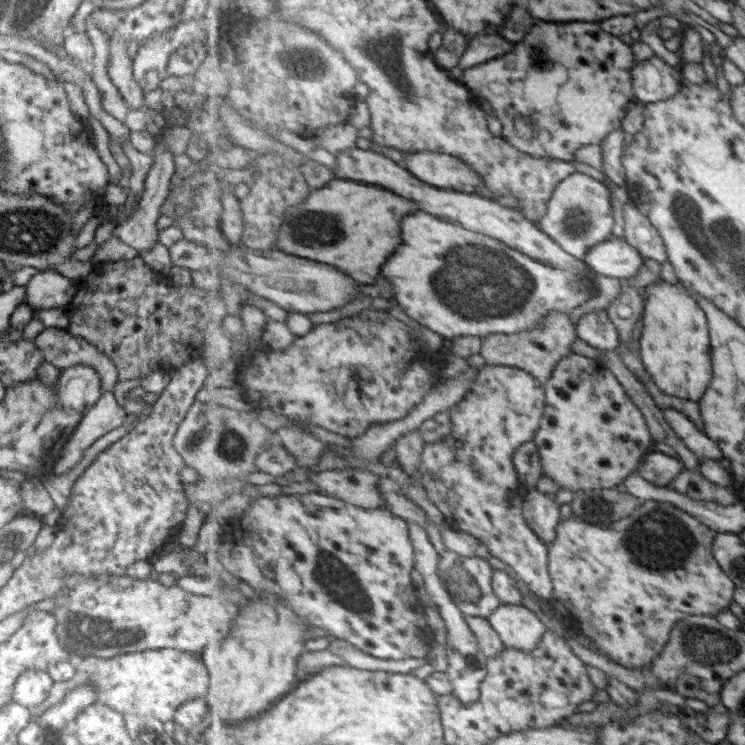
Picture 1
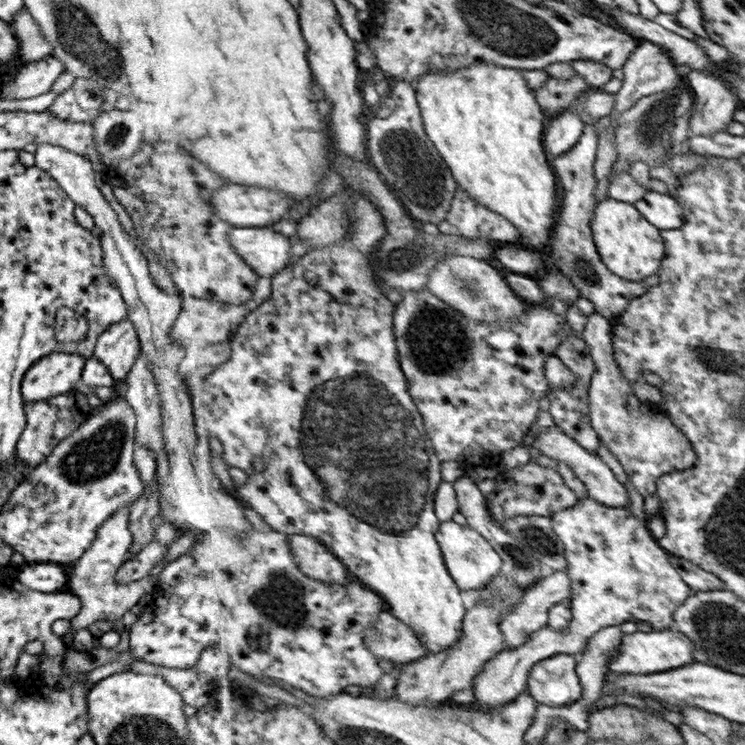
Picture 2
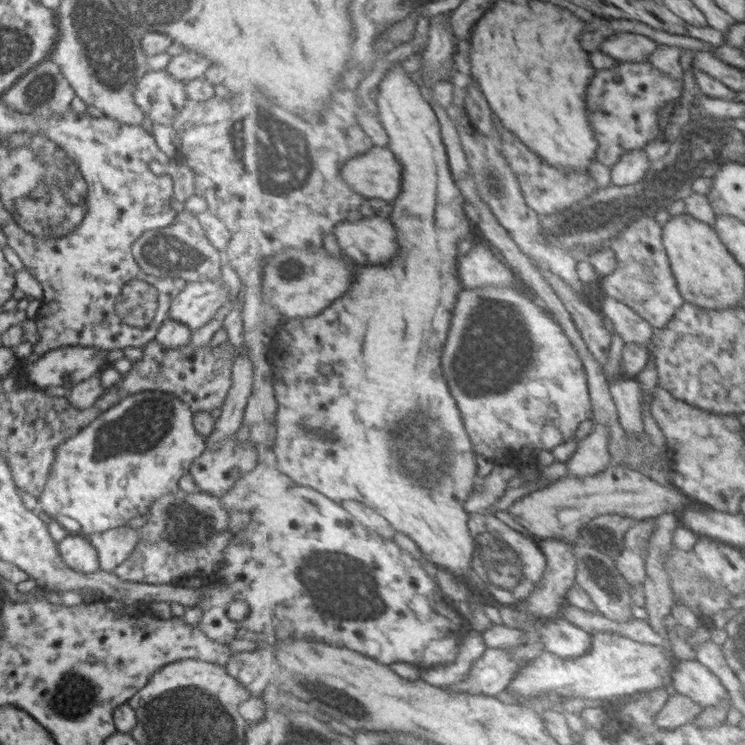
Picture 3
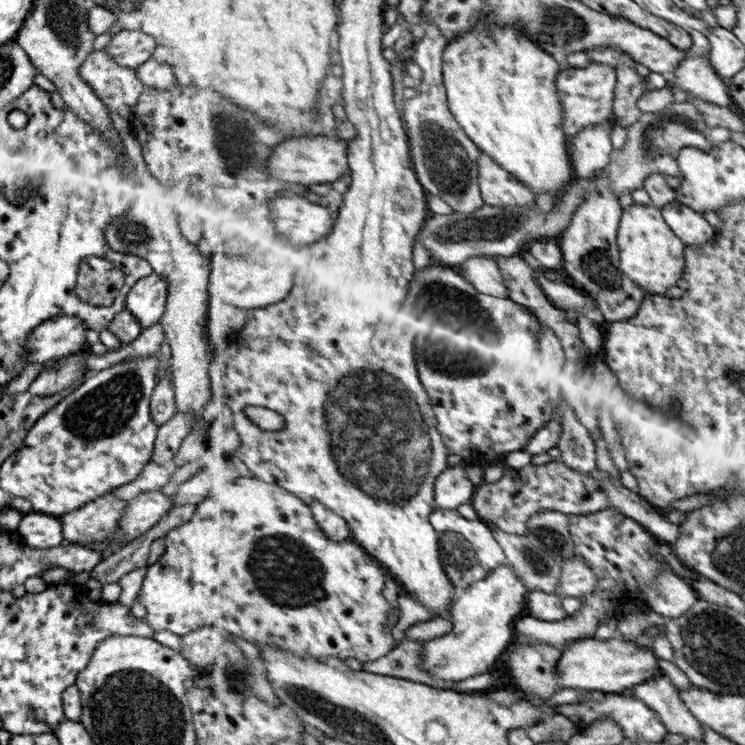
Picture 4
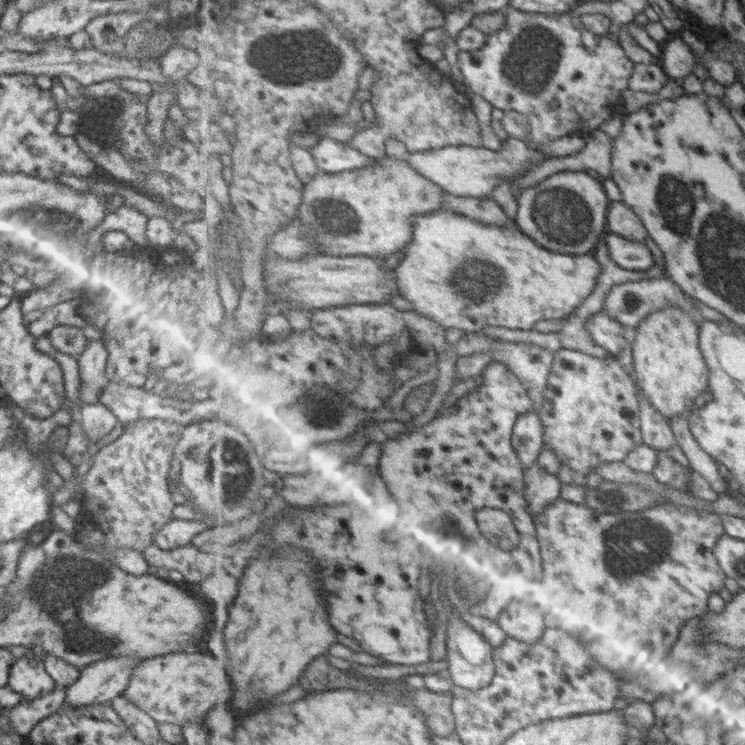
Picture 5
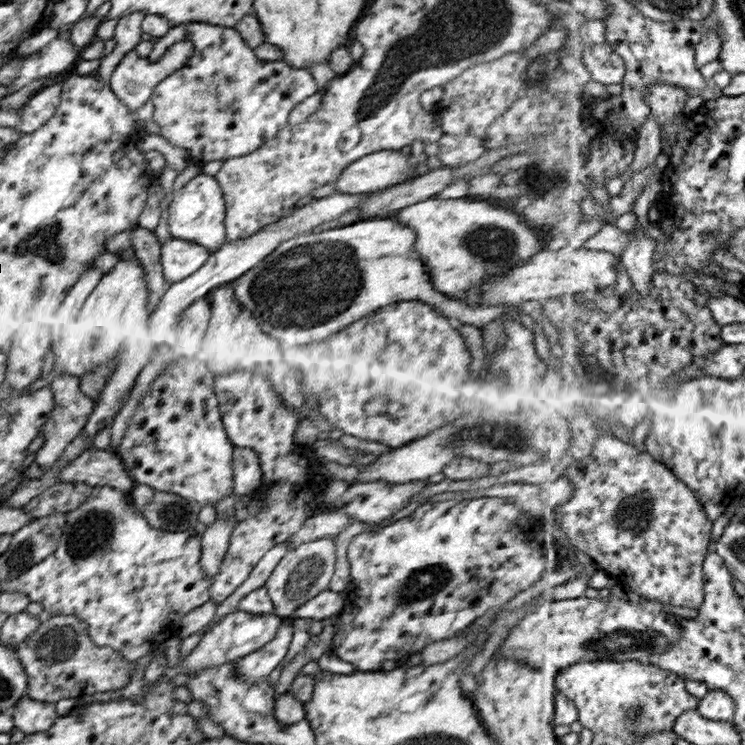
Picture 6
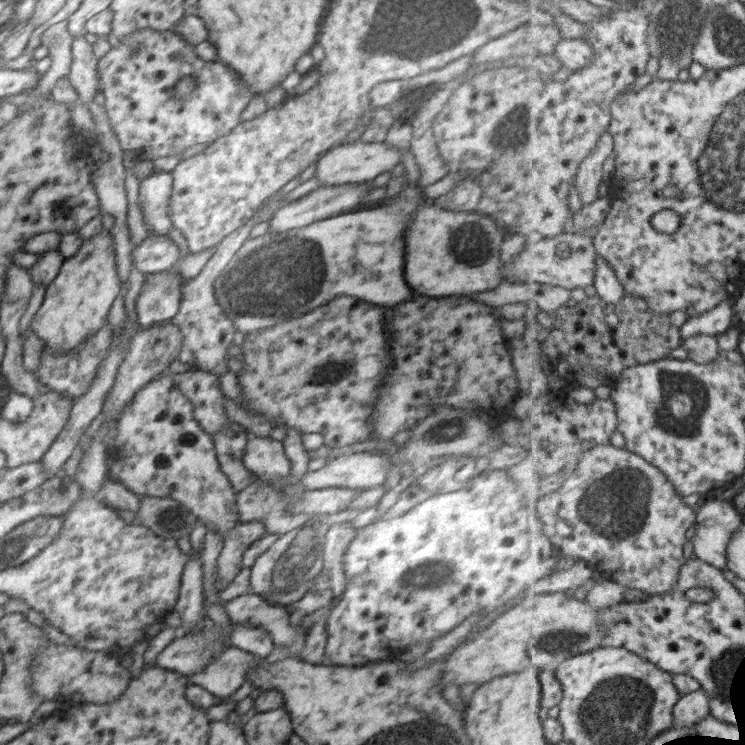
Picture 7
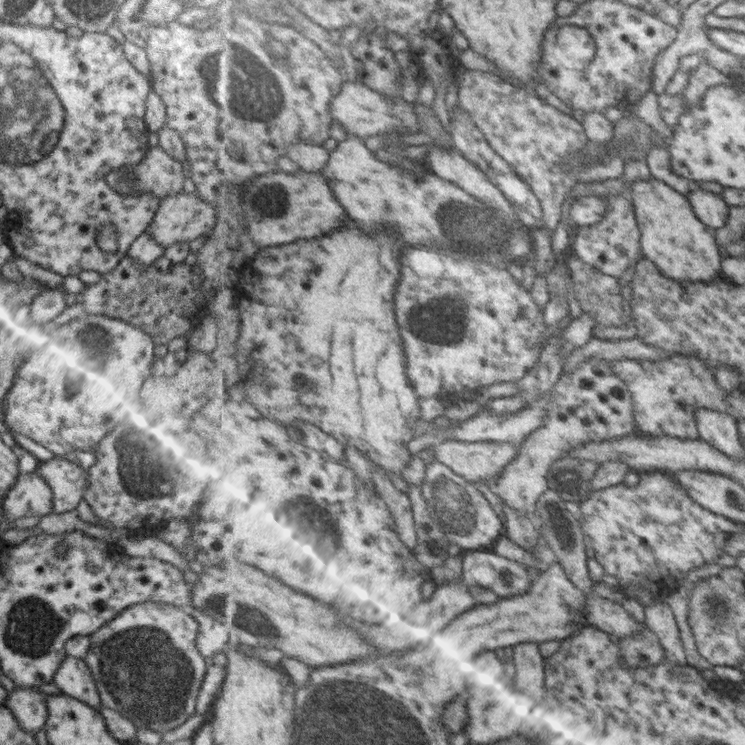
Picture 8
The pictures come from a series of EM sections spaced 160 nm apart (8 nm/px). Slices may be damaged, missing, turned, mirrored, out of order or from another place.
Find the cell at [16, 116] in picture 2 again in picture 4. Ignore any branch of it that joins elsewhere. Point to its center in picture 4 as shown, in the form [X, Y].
[119, 87]

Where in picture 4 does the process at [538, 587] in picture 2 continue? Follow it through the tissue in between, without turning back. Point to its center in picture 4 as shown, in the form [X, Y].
[577, 579]

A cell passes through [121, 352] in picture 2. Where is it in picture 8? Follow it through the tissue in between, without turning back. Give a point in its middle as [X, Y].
[184, 217]

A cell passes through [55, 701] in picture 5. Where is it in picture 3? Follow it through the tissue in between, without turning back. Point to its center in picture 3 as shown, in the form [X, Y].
[190, 737]

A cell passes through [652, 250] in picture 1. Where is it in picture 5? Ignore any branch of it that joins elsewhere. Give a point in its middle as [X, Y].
[626, 223]

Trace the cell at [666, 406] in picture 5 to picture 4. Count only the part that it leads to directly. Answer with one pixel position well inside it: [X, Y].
[651, 251]

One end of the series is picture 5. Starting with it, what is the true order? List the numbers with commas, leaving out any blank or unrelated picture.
5, 1, 6, 7, 8, 3, 4, 2

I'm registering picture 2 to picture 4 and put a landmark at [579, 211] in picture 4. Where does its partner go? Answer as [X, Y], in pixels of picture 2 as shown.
[554, 215]

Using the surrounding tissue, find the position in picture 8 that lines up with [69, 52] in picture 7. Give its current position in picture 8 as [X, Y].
[688, 8]

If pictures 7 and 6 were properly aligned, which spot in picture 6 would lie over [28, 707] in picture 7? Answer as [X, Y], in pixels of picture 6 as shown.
[42, 705]

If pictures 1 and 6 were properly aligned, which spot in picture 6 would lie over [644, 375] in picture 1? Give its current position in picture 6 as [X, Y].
[120, 373]

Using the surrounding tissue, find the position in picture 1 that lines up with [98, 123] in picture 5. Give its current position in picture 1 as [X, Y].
[104, 127]

